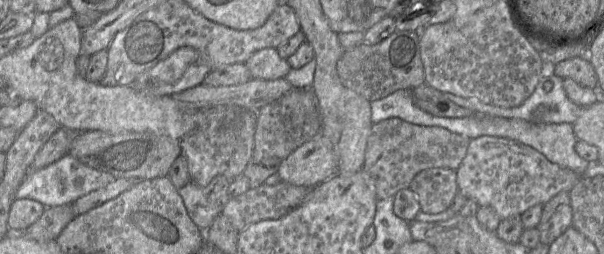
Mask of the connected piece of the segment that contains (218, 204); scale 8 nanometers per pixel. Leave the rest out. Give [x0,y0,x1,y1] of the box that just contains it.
[178,175,232,231]

